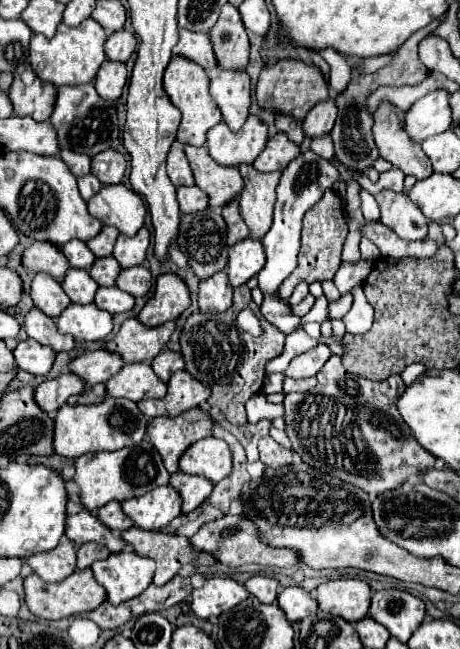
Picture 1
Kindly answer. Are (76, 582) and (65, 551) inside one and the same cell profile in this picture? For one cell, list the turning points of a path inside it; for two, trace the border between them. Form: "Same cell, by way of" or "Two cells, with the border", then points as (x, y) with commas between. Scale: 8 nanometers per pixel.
Two cells, with the border (32, 572), (35, 572), (41, 579), (43, 579), (43, 581), (54, 583), (63, 581), (63, 579), (69, 577), (71, 573), (74, 573), (76, 569)

